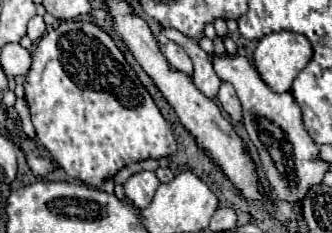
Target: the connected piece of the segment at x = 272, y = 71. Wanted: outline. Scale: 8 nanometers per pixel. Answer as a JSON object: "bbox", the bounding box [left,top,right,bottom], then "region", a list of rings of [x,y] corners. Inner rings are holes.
{"bbox":[254,31,312,93],"region":[[[278,31],[266,35],[256,51],[254,65],[260,77],[276,93],[286,93],[296,75],[310,63],[312,45],[306,35],[294,31]]]}

